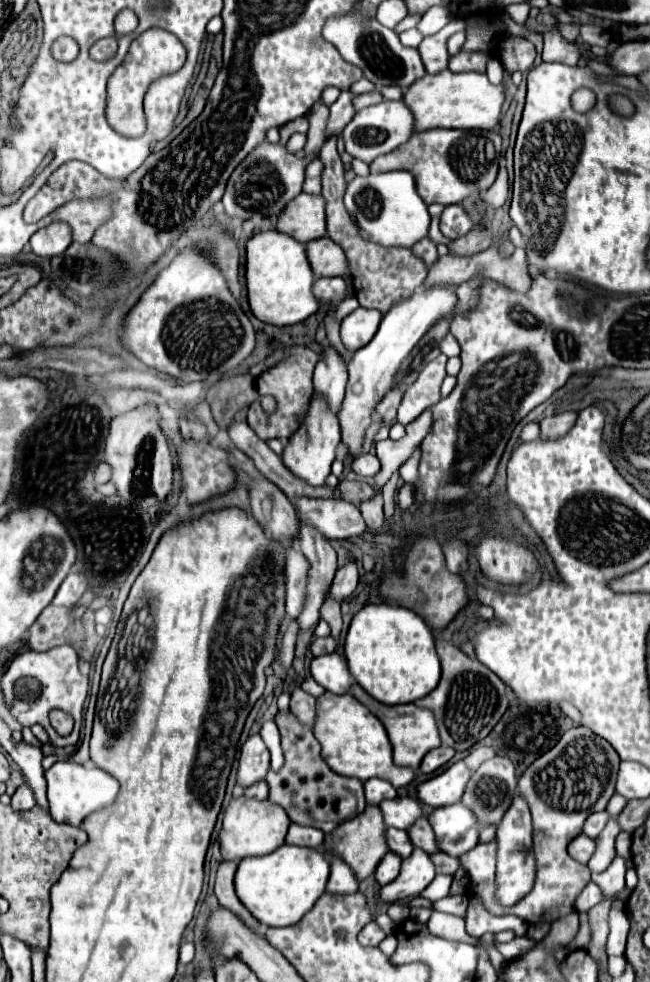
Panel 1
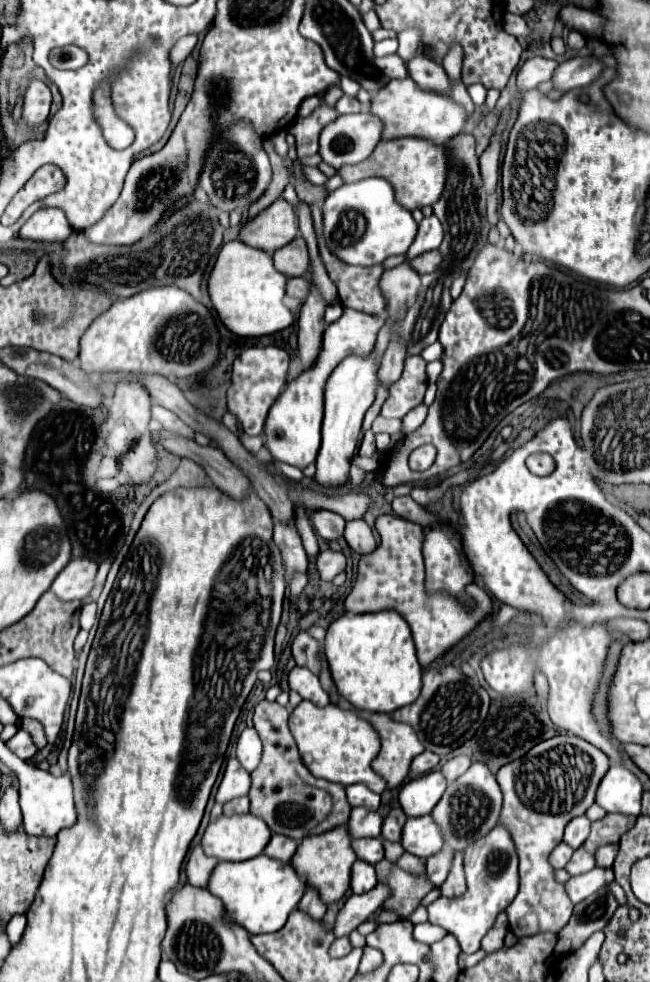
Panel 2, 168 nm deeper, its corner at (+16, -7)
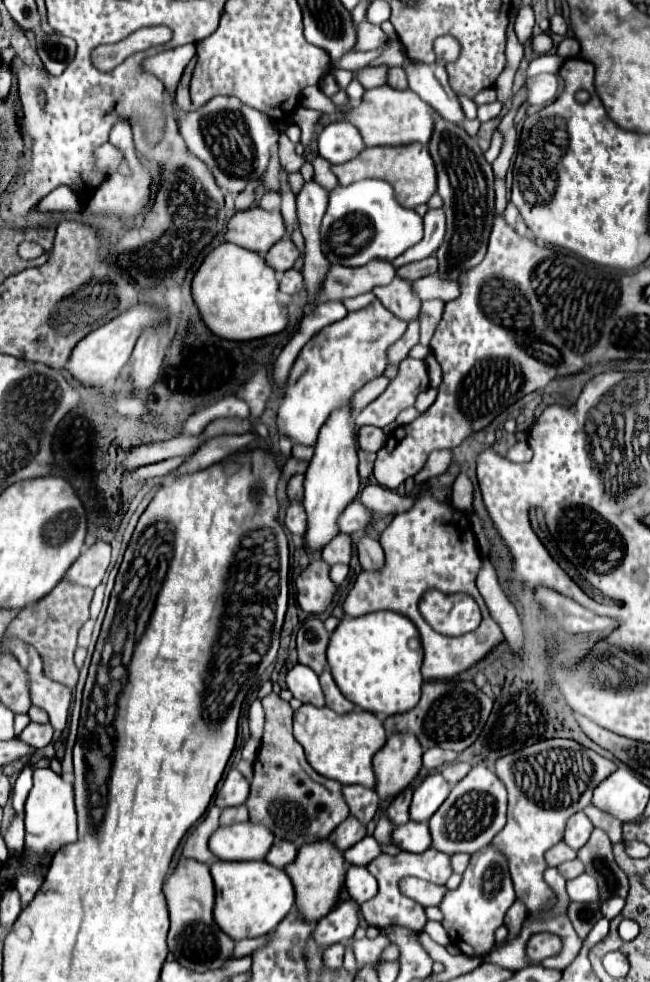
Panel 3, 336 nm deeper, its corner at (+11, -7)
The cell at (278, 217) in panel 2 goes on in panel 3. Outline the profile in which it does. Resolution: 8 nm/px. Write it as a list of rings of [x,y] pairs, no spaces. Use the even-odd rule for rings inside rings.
[[[259,206],[235,212],[227,222],[225,242],[245,246],[247,250],[267,254],[267,250],[285,236],[285,222],[281,212],[267,212]]]

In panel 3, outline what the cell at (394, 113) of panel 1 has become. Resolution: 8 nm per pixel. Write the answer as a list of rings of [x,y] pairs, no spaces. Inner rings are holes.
[[[347,120],[327,124],[317,136],[319,156],[331,164],[343,164],[355,158],[365,148],[359,130]]]

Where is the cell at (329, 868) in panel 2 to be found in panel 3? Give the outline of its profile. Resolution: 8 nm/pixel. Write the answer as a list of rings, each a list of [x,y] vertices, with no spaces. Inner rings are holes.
[[[331,840],[313,842],[313,844],[305,844],[299,848],[297,860],[285,868],[285,874],[289,874],[295,886],[295,894],[297,894],[295,908],[301,910],[301,918],[309,918],[309,922],[315,922],[323,918],[337,904],[339,892],[345,882],[345,872],[347,872],[345,858],[333,846]]]

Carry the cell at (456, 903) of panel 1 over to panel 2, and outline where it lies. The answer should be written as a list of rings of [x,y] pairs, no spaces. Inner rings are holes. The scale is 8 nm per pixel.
[[[496,824],[480,842],[472,842],[464,850],[464,872],[468,890],[460,898],[440,898],[428,906],[428,920],[432,924],[450,930],[464,954],[472,954],[480,948],[482,936],[492,928],[496,916],[506,910],[506,906],[518,894],[518,854],[504,824]]]

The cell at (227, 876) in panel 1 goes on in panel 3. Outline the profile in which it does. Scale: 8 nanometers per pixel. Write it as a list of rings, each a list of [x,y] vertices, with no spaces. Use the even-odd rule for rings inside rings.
[[[211,806],[207,810],[207,814],[195,824],[195,828],[189,830],[185,844],[183,844],[183,856],[185,858],[193,858],[199,862],[211,862],[213,860],[213,854],[207,848],[207,840],[219,828],[219,814],[221,814],[221,808]]]

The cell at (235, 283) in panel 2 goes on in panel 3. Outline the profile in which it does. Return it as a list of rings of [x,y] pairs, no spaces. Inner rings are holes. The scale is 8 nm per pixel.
[[[223,242],[213,248],[191,280],[191,296],[205,326],[219,338],[245,342],[281,332],[287,314],[277,302],[277,272],[267,266],[263,256],[237,244]]]

